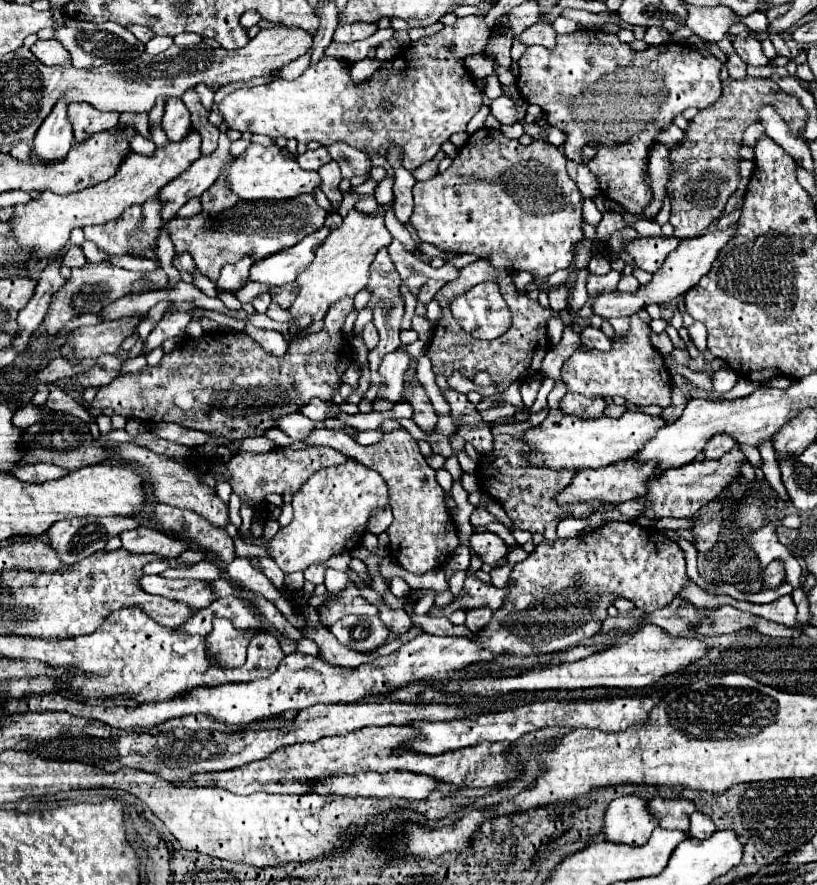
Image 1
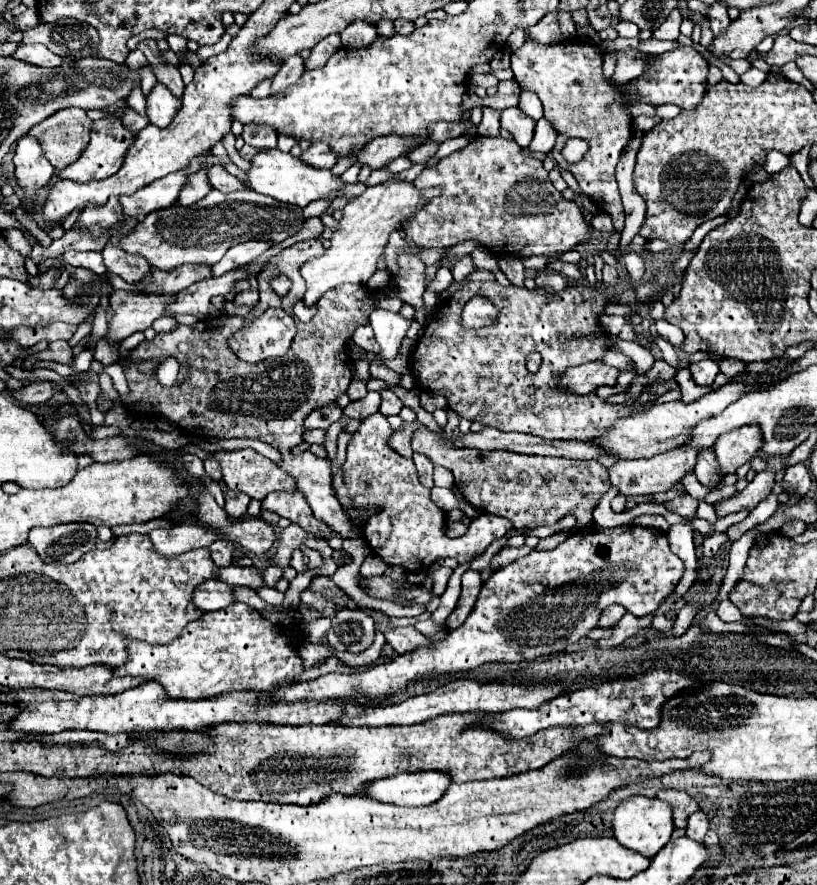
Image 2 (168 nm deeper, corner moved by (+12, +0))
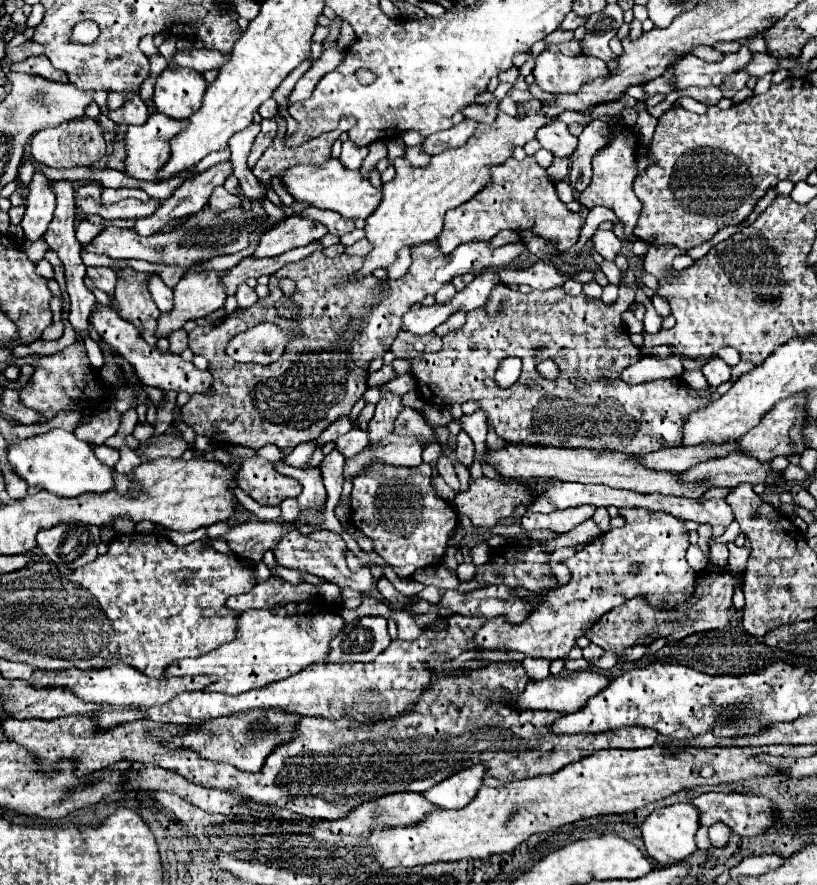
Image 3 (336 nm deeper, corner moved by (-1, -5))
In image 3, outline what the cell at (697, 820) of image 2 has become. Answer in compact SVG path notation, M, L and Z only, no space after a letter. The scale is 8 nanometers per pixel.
M721 822L709 826L709 842L711 842L711 846L715 846L715 848L725 846L727 840L729 840L729 832L731 832L731 828L723 826Z

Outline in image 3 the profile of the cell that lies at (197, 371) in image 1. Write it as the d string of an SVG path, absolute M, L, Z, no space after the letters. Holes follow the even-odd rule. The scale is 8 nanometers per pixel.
M435 242L427 244L417 244L413 248L413 264L409 266L407 274L399 280L377 280L375 276L365 276L363 280L355 280L355 284L331 284L331 280L343 280L343 276L349 276L349 272L355 272L359 264L363 264L363 258L359 256L349 256L341 254L337 258L329 258L323 254L323 250L315 250L307 258L287 264L279 272L271 274L269 280L269 298L259 300L247 310L235 310L229 314L221 324L215 326L197 326L195 330L189 332L189 348L193 354L201 354L209 362L209 372L213 374L213 388L205 394L195 394L187 404L183 404L183 422L195 430L195 434L207 436L213 442L219 444L239 444L247 448L261 448L265 444L275 444L281 454L287 458L291 450L301 444L319 438L319 434L335 422L339 416L347 416L353 408L353 404L363 396L367 390L367 374L369 374L369 362L373 356L383 354L389 350L391 342L399 334L399 322L403 314L413 306L419 304L425 296L433 296L439 288L449 284L455 276L461 274L481 274L487 268L503 268L509 266L519 254L523 254L527 248L523 242L517 244L505 244L501 248L489 248L487 242L473 242L475 246L469 244L465 250L455 250L447 256L439 252ZM279 278L293 278L297 282L297 292L291 296L291 302L297 304L301 314L293 320L281 318L277 314L275 304L283 298L283 292L279 290ZM263 320L275 320L283 328L303 328L303 340L315 340L313 350L303 350L303 352L285 352L275 364L269 366L259 366L259 364L237 364L231 360L225 352L229 340L237 336L243 330L249 330L251 326L263 322Z

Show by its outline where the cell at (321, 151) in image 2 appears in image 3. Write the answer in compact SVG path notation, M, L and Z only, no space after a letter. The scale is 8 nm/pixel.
M347 140L347 142L343 142L343 150L341 150L339 160L341 160L341 164L343 164L345 168L349 168L349 170L359 170L359 166L361 166L361 162L365 160L367 152L369 152L369 150L367 150L365 146L359 148L359 146L355 146L351 140Z

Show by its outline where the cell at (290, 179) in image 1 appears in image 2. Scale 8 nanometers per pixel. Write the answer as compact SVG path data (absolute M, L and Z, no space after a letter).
M270 149L262 151L252 159L252 167L248 171L248 181L244 183L246 187L270 195L282 203L292 203L298 207L306 207L312 201L318 199L332 199L332 197L356 197L364 193L366 185L364 183L344 183L340 177L332 175L330 169L316 169L302 159L292 157L290 153L282 153L280 149Z

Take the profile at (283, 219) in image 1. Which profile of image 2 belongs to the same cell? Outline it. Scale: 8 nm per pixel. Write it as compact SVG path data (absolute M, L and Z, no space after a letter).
M212 189L204 199L196 201L190 207L182 207L182 205L174 205L174 207L166 207L166 211L154 211L154 215L146 215L144 221L138 223L138 227L126 235L126 239L122 239L122 243L118 243L118 247L122 247L124 251L130 251L132 255L142 255L150 267L158 269L158 271L170 271L178 265L184 263L218 263L224 255L224 251L240 241L250 241L250 239L264 239L264 241L272 241L272 243L280 243L286 237L292 237L294 233L298 233L302 229L302 209L300 207L292 207L288 203L278 203L276 199L270 199L268 195L258 195L256 191L250 189L242 189L242 191L234 191L234 193L220 193L216 189Z

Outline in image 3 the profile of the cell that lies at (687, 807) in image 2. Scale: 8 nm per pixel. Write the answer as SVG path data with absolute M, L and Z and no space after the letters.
M699 794L691 800L699 810L699 824L727 824L739 836L757 836L765 832L773 818L773 804L761 796L747 794Z

